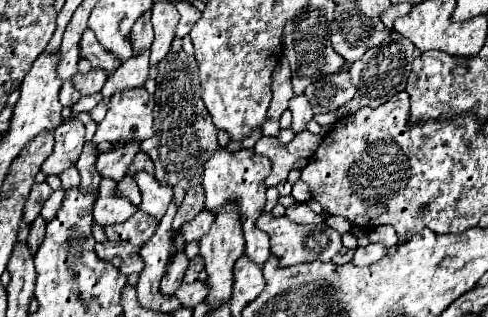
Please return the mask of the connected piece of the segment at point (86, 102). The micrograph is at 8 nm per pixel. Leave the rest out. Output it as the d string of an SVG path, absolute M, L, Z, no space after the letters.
M101 93L91 95L91 97L81 97L75 105L73 105L73 113L81 113L81 111L89 111L91 107L95 107L97 103L101 103Z

